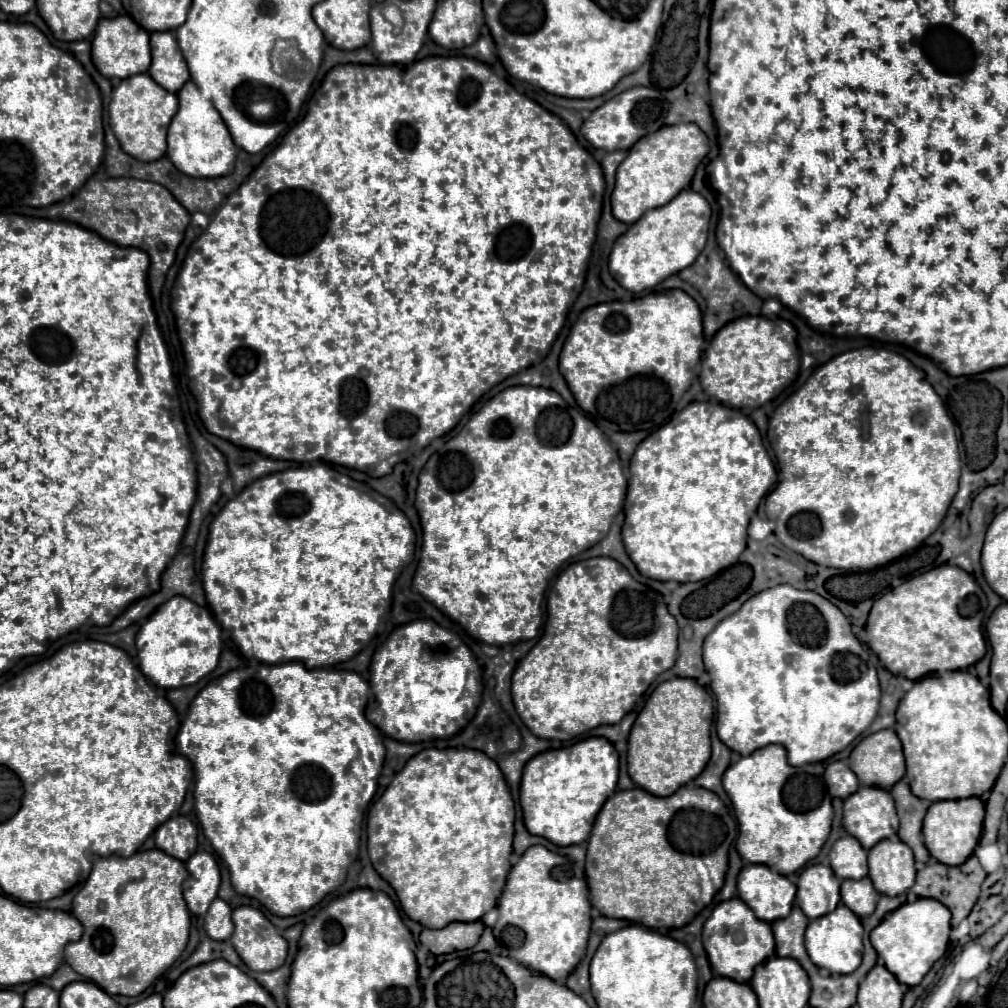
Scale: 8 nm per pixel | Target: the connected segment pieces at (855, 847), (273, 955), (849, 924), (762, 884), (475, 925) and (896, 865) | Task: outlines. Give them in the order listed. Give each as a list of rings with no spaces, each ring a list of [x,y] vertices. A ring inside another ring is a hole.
[[[853,836],[839,838],[833,844],[829,862],[839,880],[861,880],[867,876],[867,850]]]
[[[239,906],[233,910],[235,932],[231,944],[251,970],[275,970],[287,958],[287,940],[261,910]]]
[[[839,904],[831,914],[825,914],[809,922],[805,932],[805,948],[811,962],[817,968],[827,968],[831,974],[851,974],[859,968],[861,956],[863,956],[861,920],[847,906]]]
[[[747,864],[739,872],[737,892],[763,922],[785,918],[795,900],[795,884],[763,864]]]
[[[453,922],[441,930],[429,930],[425,928],[421,932],[421,944],[425,944],[433,954],[451,954],[455,950],[467,950],[473,948],[481,934],[483,934],[485,922]]]
[[[881,840],[869,850],[869,878],[879,894],[899,896],[915,882],[913,852],[901,840]]]

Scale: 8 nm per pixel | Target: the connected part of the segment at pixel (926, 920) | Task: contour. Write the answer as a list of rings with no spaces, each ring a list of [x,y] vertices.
[[[917,898],[903,904],[883,918],[883,922],[871,932],[871,944],[877,950],[883,966],[905,986],[917,986],[931,966],[945,954],[951,932],[949,910],[933,898]]]

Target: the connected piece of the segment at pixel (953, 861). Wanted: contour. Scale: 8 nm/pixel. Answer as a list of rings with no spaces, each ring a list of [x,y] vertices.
[[[981,798],[933,802],[923,822],[923,838],[929,854],[941,864],[961,866],[973,854],[973,848],[979,842],[983,830],[983,816],[985,816],[985,806]]]

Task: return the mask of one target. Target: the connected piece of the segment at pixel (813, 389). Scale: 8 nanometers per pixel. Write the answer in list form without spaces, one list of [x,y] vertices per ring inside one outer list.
[[[857,348],[845,354],[835,356],[821,368],[817,368],[809,380],[793,392],[771,416],[767,438],[773,452],[778,471],[777,486],[765,498],[765,512],[771,522],[775,522],[775,536],[793,552],[801,554],[803,558],[839,570],[873,570],[877,566],[885,566],[891,560],[897,560],[905,552],[917,548],[927,536],[931,536],[941,520],[947,514],[947,508],[953,496],[959,490],[961,474],[961,458],[959,442],[953,422],[943,400],[937,396],[933,386],[925,380],[925,372],[915,368],[905,356],[897,352],[889,352],[885,348]]]

